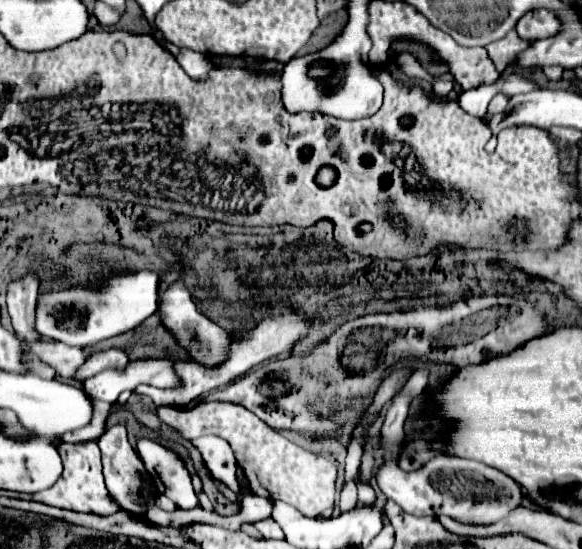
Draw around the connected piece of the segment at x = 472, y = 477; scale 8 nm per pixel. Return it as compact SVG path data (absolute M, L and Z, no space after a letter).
M394 396L394 404L390 406L382 426L382 440L384 440L382 444L386 450L386 462L376 472L376 482L388 500L394 500L408 514L416 516L446 514L460 522L472 522L472 524L490 524L502 520L512 508L520 506L522 492L516 486L516 482L510 476L502 474L500 470L490 468L476 460L438 456L416 472L402 470L398 464L398 448L400 440L404 438L402 426L408 416L408 404L410 398Z

